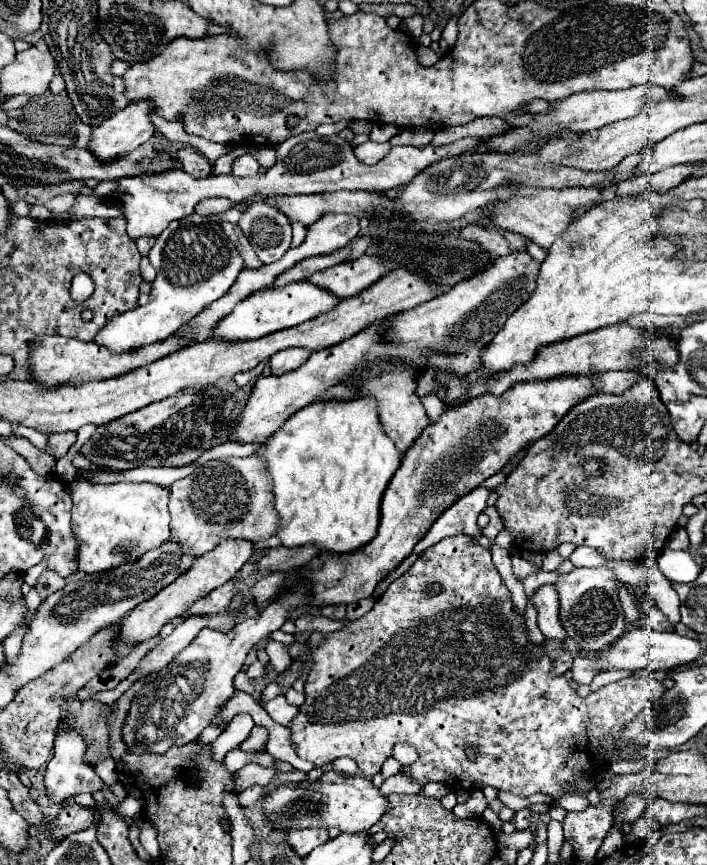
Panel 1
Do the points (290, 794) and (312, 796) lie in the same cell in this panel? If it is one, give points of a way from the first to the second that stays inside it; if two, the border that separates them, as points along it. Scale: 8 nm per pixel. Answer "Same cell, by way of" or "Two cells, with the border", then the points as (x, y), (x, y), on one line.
Same cell, by way of (301, 793)

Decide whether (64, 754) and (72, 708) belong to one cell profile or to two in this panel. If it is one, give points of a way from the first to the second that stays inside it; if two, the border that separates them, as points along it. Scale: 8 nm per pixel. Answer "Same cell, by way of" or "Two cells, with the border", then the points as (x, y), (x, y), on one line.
Two cells, with the border (59, 729), (66, 725), (73, 728), (83, 737), (87, 744), (84, 762), (94, 765)

